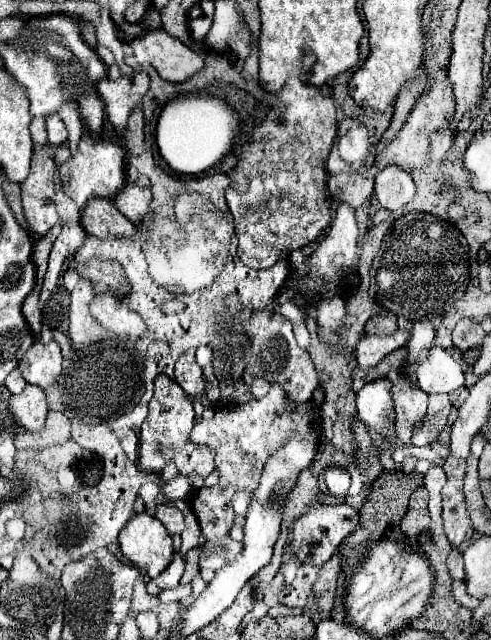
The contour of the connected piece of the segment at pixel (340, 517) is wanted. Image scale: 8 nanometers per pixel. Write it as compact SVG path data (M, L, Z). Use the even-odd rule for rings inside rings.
M312 505L306 515L294 521L294 537L290 541L290 549L300 563L322 567L340 547L340 543L356 529L359 523L359 513L350 505Z

